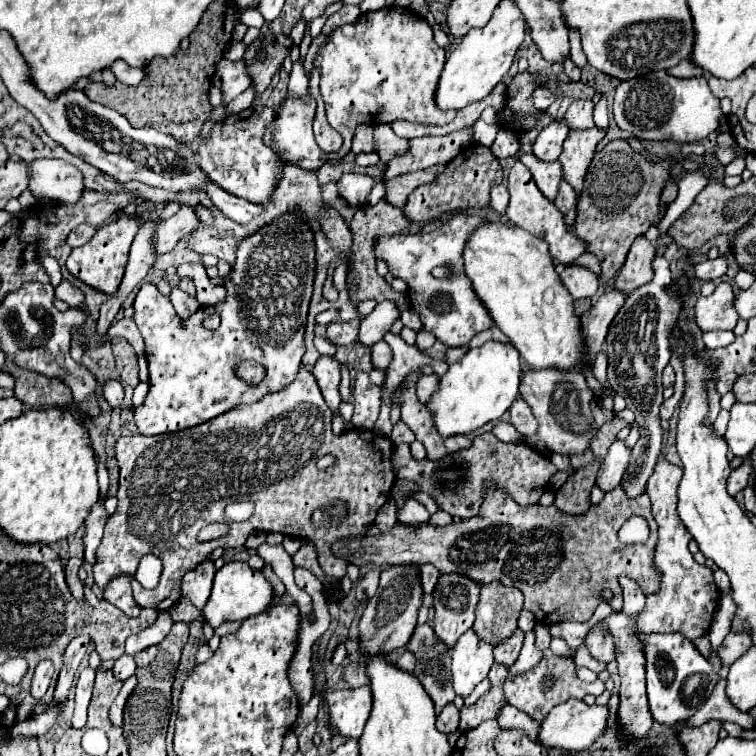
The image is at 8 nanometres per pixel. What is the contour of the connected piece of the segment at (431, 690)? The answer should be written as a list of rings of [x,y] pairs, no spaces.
[[[428,623],[416,627],[406,649],[416,655],[414,673],[434,701],[436,715],[440,715],[440,711],[456,697],[448,667],[448,649],[436,643],[436,635]]]

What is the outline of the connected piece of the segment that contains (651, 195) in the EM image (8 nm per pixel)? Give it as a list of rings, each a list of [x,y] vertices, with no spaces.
[[[612,141],[594,155],[586,175],[584,195],[578,199],[574,233],[588,245],[586,251],[596,255],[600,261],[600,285],[614,279],[614,275],[622,269],[634,239],[644,235],[648,227],[660,221],[664,213],[660,207],[660,195],[670,177],[670,165],[672,161],[666,159],[650,163],[644,155],[634,153],[626,141]]]

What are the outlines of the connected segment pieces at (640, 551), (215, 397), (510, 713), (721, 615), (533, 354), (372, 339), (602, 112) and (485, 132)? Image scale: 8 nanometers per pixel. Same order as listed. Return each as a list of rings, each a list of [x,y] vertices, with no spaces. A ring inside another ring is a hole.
[[[486,481],[484,483],[484,501],[480,507],[480,515],[452,523],[446,527],[404,527],[394,525],[388,531],[380,531],[376,525],[372,525],[362,537],[352,539],[340,539],[332,545],[332,553],[336,557],[346,559],[352,565],[398,565],[398,563],[432,563],[442,573],[460,573],[472,579],[478,585],[488,585],[492,581],[500,581],[506,587],[520,589],[524,595],[524,609],[532,611],[536,615],[536,621],[544,623],[558,623],[558,621],[588,621],[594,613],[594,609],[602,603],[600,591],[604,587],[612,587],[616,591],[616,599],[612,599],[612,609],[622,609],[622,589],[618,585],[618,577],[624,573],[640,583],[644,593],[656,591],[660,583],[658,571],[654,571],[652,555],[658,539],[658,527],[650,513],[650,499],[648,495],[640,495],[640,499],[628,499],[620,487],[606,493],[604,501],[600,505],[592,505],[588,513],[572,517],[566,513],[560,513],[554,505],[544,507],[516,507],[516,501],[502,489],[496,487],[496,483]],[[632,515],[642,515],[648,521],[650,537],[644,543],[636,545],[624,545],[618,541],[618,529],[628,521]]]
[[[290,211],[236,245],[236,263],[224,277],[226,299],[218,305],[200,307],[186,321],[176,315],[170,299],[156,285],[142,285],[134,301],[134,321],[146,343],[150,391],[146,401],[134,409],[138,431],[142,435],[162,435],[190,429],[290,385],[304,357],[304,331],[314,275],[314,233],[300,213]],[[212,313],[222,317],[216,331],[202,327],[202,319]],[[244,359],[264,365],[266,377],[258,387],[248,387],[234,375],[234,365]]]
[[[506,705],[504,707],[504,711],[498,715],[498,723],[500,723],[500,727],[522,729],[522,731],[526,731],[530,735],[530,739],[536,739],[538,727],[540,727],[538,721],[532,721],[528,715],[524,715],[522,711],[514,709],[512,705]]]
[[[728,593],[720,599],[718,611],[716,611],[716,615],[712,619],[712,625],[710,625],[710,631],[708,631],[708,637],[710,637],[710,643],[712,643],[712,655],[710,655],[712,661],[716,661],[716,647],[730,633],[730,623],[732,623],[734,611],[736,611],[736,605],[732,601],[732,595]]]
[[[488,221],[484,227],[476,227],[464,245],[464,273],[472,281],[472,289],[488,309],[494,325],[520,351],[530,369],[556,367],[562,371],[582,371],[580,365],[584,359],[584,339],[580,335],[580,321],[574,315],[574,299],[568,295],[568,291],[564,291],[560,277],[554,271],[548,255],[548,243],[516,225]]]
[[[388,301],[378,303],[376,309],[360,321],[358,343],[364,347],[372,347],[374,343],[378,343],[390,331],[390,327],[398,319],[398,315],[400,313],[396,311],[396,307],[392,307],[392,303],[388,303]]]
[[[600,97],[600,103],[594,109],[594,123],[598,129],[608,131],[610,121],[608,121],[608,113],[606,113],[606,97]]]
[[[478,119],[474,123],[474,141],[480,143],[480,145],[492,145],[494,137],[496,137],[496,125],[488,125],[486,121]]]

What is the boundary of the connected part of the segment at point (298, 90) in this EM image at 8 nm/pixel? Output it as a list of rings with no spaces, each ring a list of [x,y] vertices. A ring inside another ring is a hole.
[[[298,57],[298,61],[294,61],[294,65],[292,65],[288,91],[292,95],[304,95],[304,91],[308,91],[308,77],[304,71],[304,59],[302,57]]]

